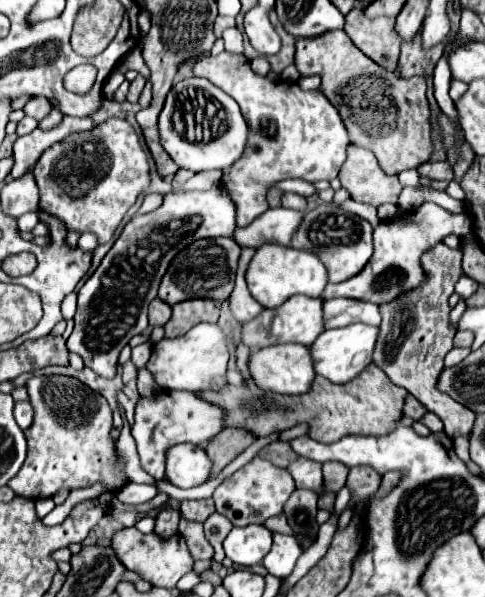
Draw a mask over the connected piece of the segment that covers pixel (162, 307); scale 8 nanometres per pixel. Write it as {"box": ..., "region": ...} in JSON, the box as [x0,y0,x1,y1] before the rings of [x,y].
{"box":[149,298,171,326],"region":[[[159,298],[149,304],[149,326],[163,326],[171,318],[171,306]]]}

